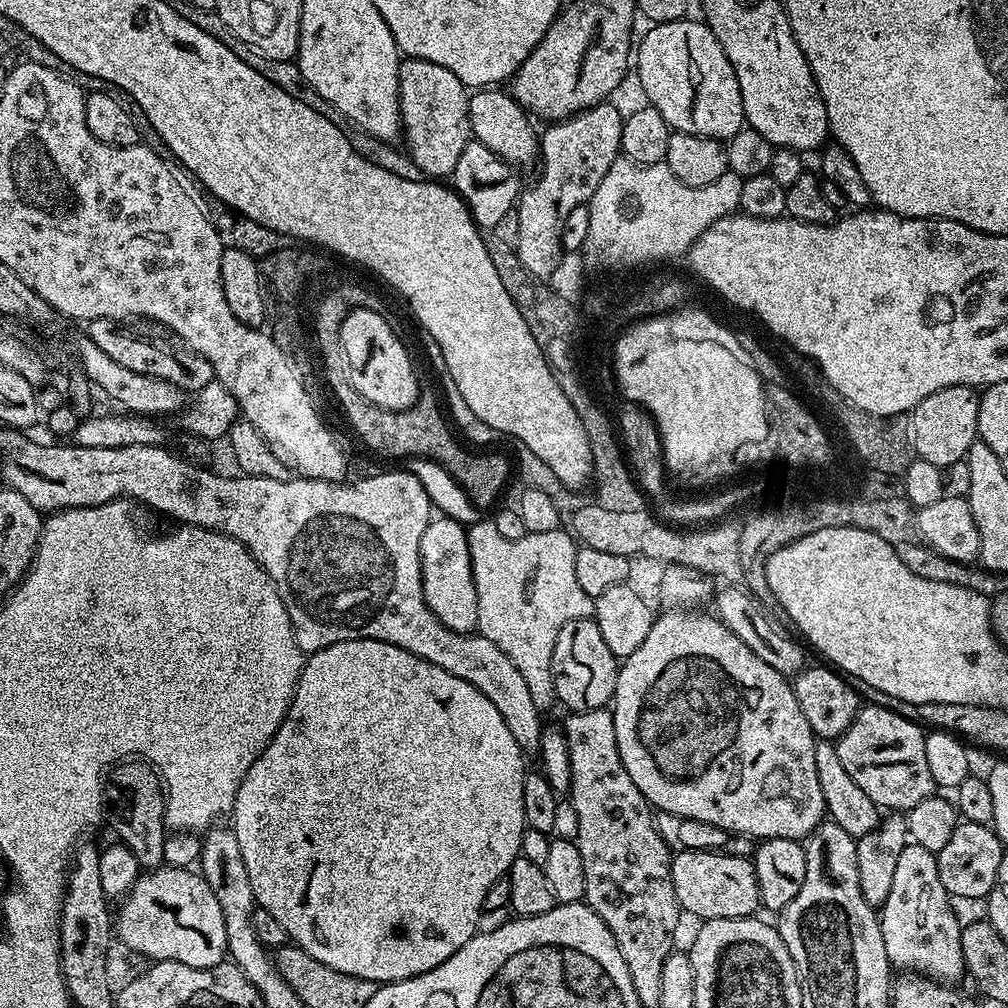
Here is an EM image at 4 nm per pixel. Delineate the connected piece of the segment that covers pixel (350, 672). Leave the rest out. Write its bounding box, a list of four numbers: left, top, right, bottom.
[230,640,526,986]

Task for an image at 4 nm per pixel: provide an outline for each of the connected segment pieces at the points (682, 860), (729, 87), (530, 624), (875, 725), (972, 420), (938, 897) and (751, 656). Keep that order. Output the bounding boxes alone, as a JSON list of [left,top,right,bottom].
[[672,851,761,921],[634,18,745,142],[467,518,595,708],[835,704,936,814],[907,384,980,470],[878,842,965,986],[610,564,825,841]]

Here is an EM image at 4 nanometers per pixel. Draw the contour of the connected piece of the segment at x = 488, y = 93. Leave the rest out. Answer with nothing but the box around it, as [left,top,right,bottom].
[468,86,540,170]

